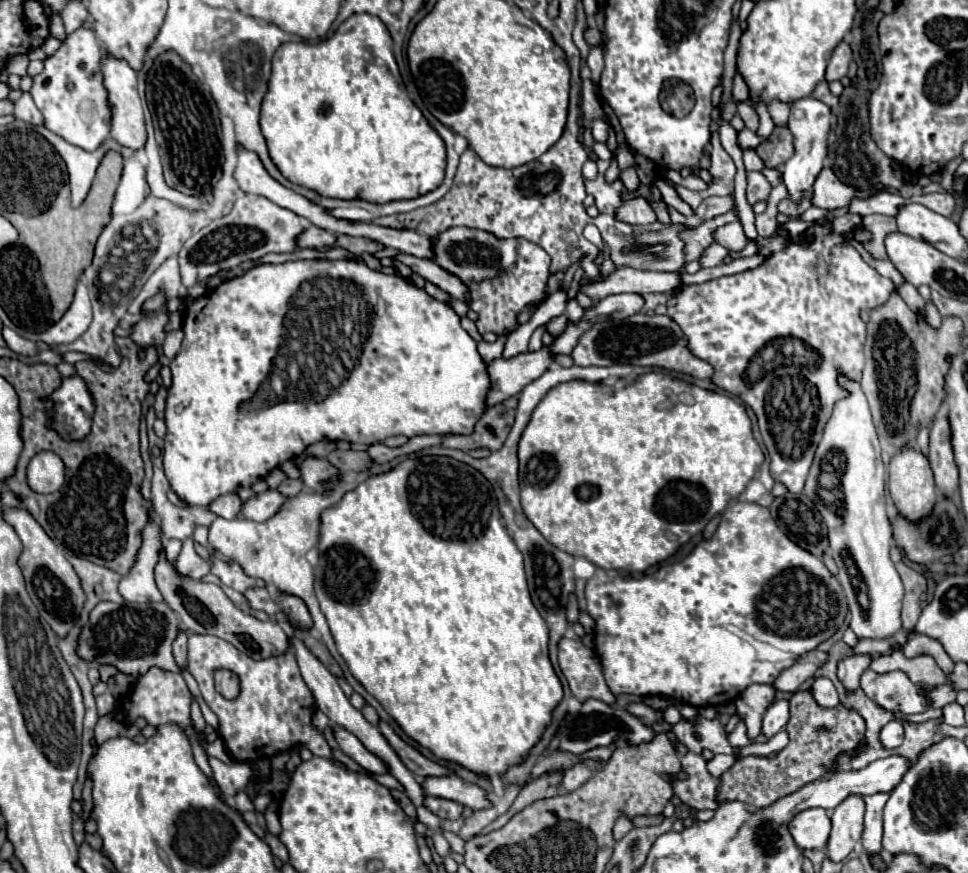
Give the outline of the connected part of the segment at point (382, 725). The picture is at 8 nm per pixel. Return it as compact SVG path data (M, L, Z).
M379 722L379 730L383 732L383 736L387 738L387 742L393 746L393 750L399 754L399 758L403 760L403 764L417 776L421 778L429 778L429 776L449 776L453 774L449 768L425 758L419 750L415 750L411 744L403 742L395 732L393 728L387 724L387 722Z

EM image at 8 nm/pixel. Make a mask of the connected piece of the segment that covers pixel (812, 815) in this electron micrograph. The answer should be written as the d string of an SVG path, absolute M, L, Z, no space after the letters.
M823 808L803 810L789 822L789 834L801 850L823 850L829 838L829 816Z

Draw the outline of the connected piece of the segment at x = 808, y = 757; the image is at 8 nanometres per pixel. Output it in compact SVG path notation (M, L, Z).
M807 690L795 692L789 706L791 718L785 726L789 732L789 744L773 758L745 756L737 760L737 764L721 776L719 800L739 800L755 808L767 808L801 786L835 772L839 768L837 756L845 750L853 750L865 734L865 722L855 712L847 710L843 704L829 710L821 708Z

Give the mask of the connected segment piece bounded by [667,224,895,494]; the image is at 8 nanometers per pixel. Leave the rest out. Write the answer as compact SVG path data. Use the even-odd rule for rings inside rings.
M831 224L809 228L807 234L815 234L815 242L803 246L787 242L787 236L757 238L757 242L761 244L759 252L767 256L763 266L743 274L717 278L703 284L691 284L679 294L671 296L667 302L667 316L673 318L687 334L691 352L697 358L711 362L711 366L715 368L711 380L723 390L741 396L741 400L755 410L759 430L771 458L771 476L777 482L783 482L793 494L803 492L805 488L813 454L823 436L823 428L827 418L831 416L833 404L839 398L847 396L845 390L839 390L835 376L839 374L839 370L843 370L849 378L859 380L859 374L863 370L865 322L859 318L859 310L881 306L889 298L891 290L895 290L889 278L877 274L877 270L871 268L853 246L843 244L841 236L829 234L829 228ZM779 336L791 336L809 342L809 346L819 354L817 368L791 364L769 372L757 382L749 382L745 374L749 360L759 348Z

